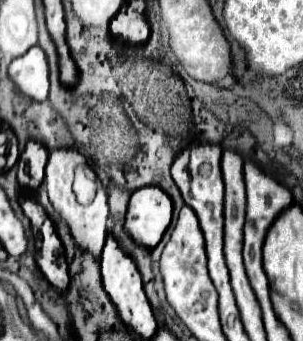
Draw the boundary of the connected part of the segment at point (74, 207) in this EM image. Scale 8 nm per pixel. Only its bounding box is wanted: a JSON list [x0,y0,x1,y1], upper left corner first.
[45,147,109,257]

